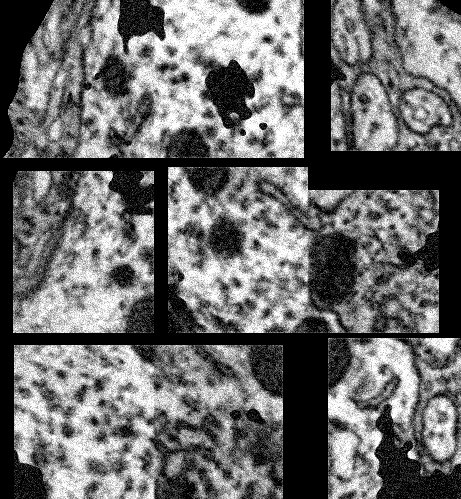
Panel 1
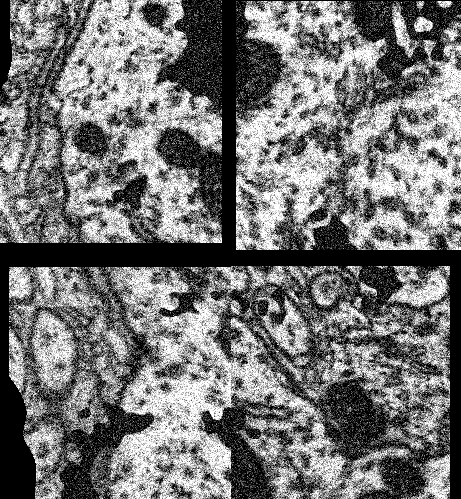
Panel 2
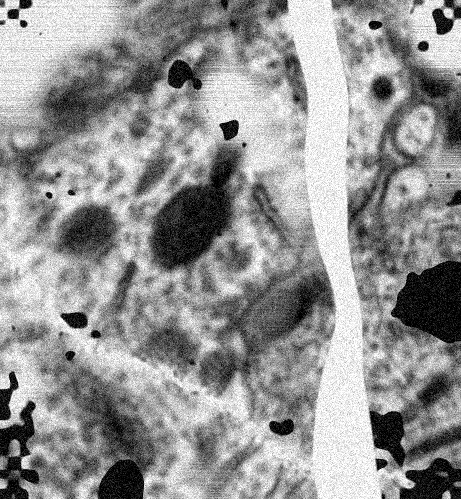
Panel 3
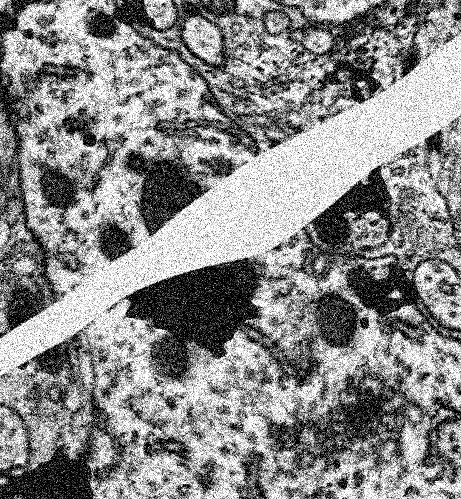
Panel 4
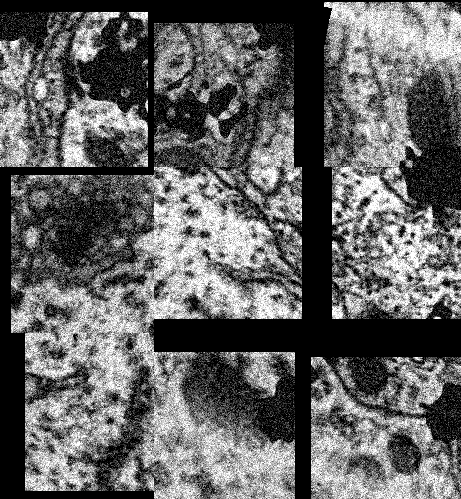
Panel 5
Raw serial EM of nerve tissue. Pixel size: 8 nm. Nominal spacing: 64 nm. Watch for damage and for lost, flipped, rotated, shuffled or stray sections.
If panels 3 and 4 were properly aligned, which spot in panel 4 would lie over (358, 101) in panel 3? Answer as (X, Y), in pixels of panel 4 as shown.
(99, 49)

